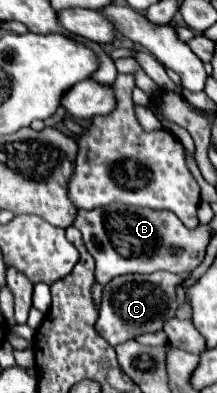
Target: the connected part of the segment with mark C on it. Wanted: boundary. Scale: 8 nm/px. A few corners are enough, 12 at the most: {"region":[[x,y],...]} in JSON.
{"region":[[168,271],[104,285],[96,333],[116,347],[176,317]]}

